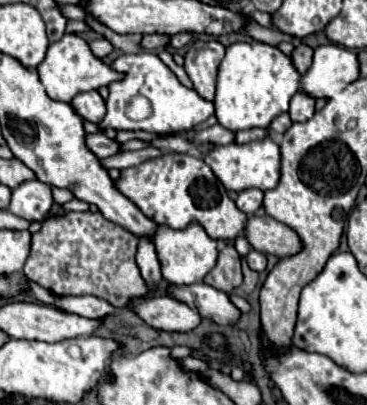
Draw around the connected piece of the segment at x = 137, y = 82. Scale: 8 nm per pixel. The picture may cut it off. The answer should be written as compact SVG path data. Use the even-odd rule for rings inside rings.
M134 53L134 55L122 55L118 57L112 67L120 73L124 73L124 81L110 83L110 95L106 99L106 117L100 123L102 127L116 127L116 129L144 129L144 131L154 131L154 133L172 133L172 131L190 131L196 125L204 123L210 115L214 115L214 103L202 99L194 89L184 87L178 77L158 59L158 55L152 53ZM134 97L146 97L150 101L152 115L134 121L126 115L126 105Z

